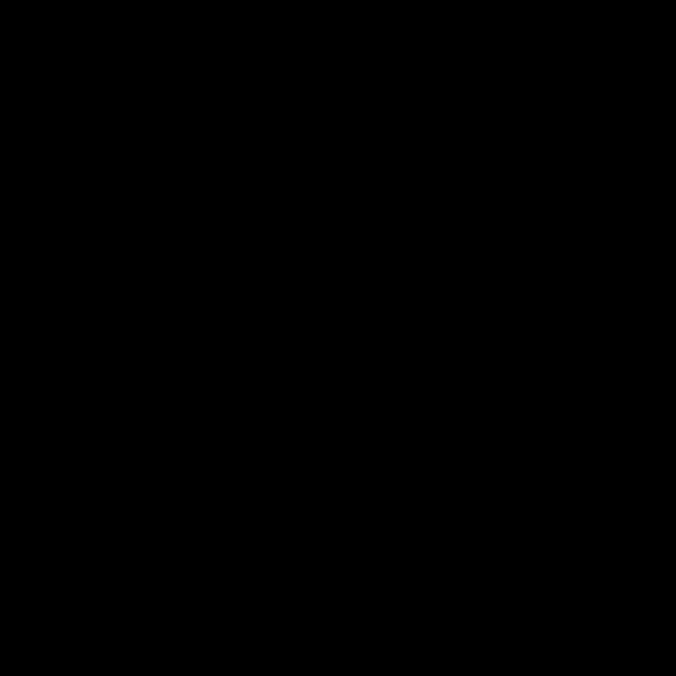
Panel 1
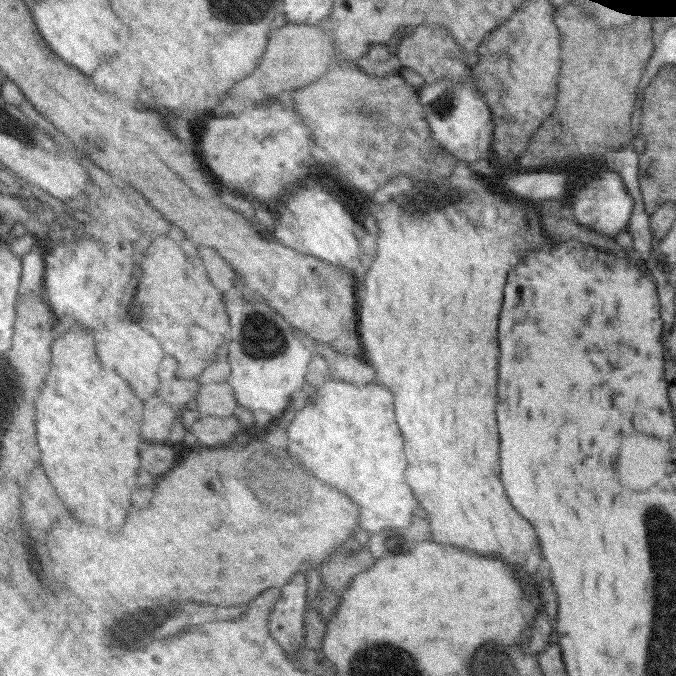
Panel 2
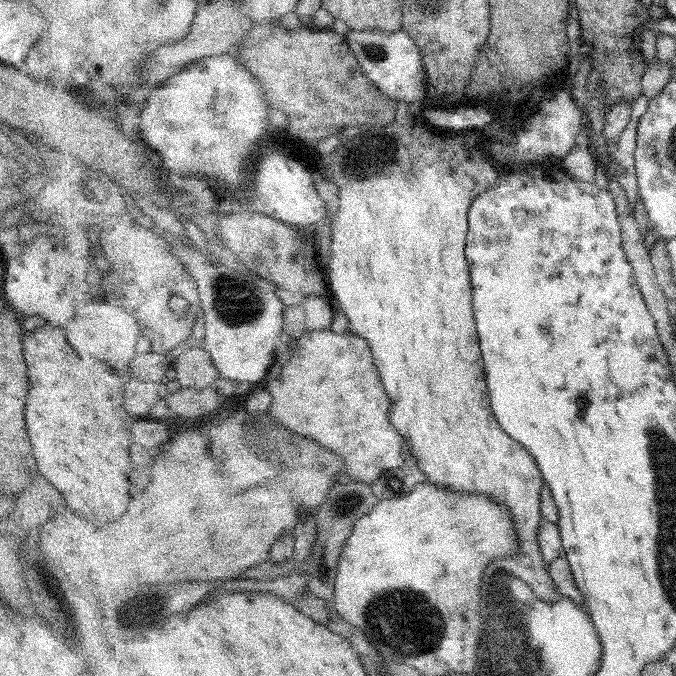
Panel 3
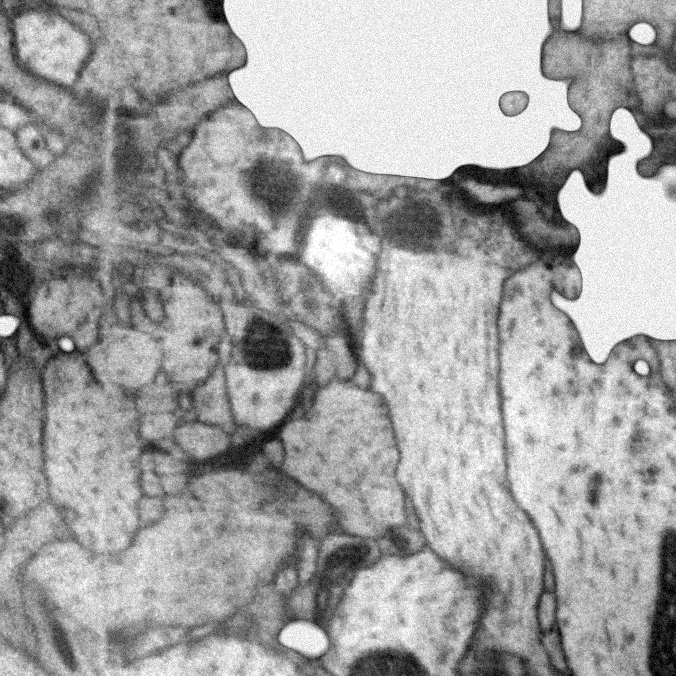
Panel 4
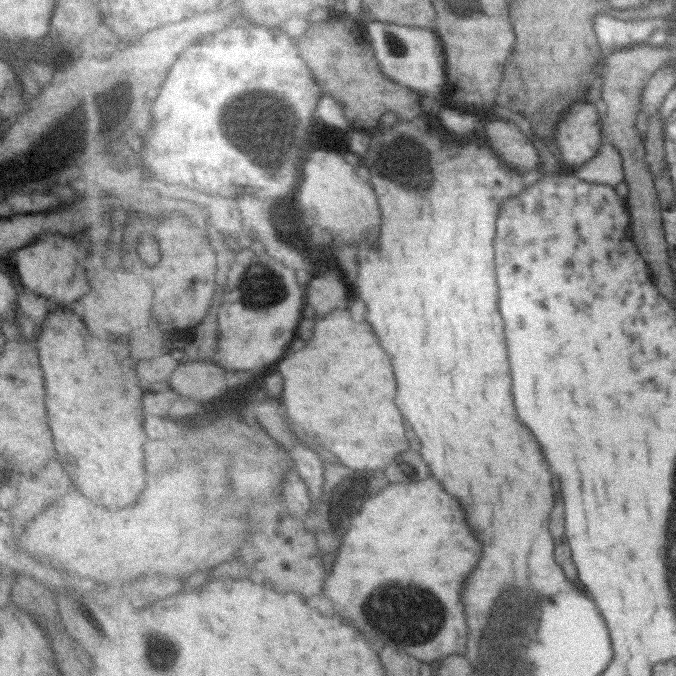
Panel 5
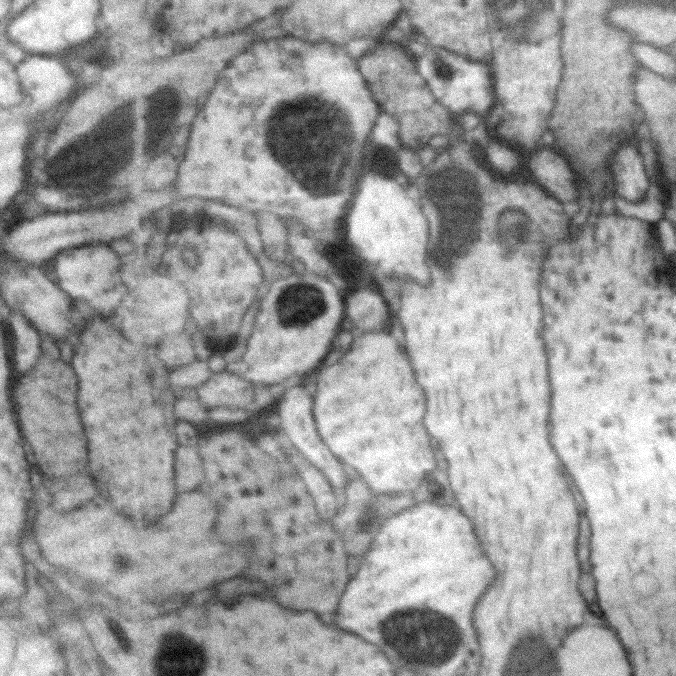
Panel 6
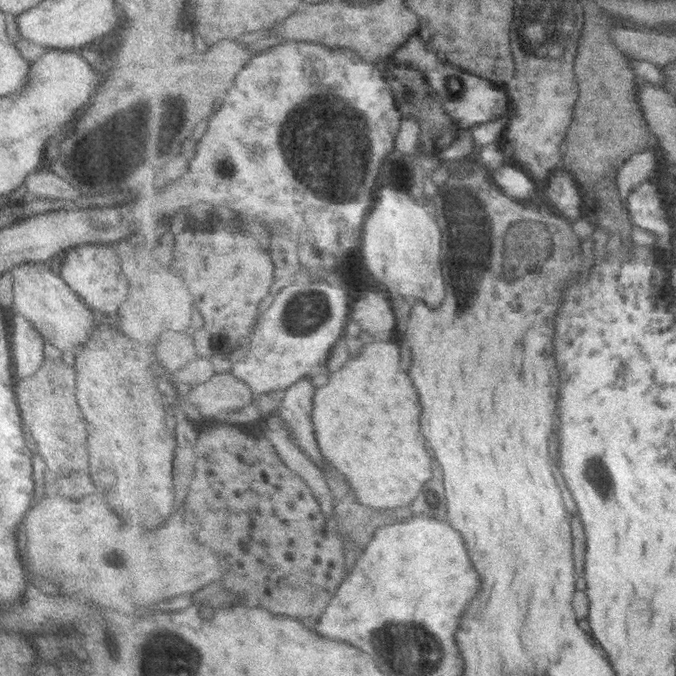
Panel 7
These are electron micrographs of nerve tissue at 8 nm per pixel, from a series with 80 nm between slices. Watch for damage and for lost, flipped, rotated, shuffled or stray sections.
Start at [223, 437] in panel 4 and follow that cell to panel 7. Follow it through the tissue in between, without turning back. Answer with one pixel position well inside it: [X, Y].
[224, 394]

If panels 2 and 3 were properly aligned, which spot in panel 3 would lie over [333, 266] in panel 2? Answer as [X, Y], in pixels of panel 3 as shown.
[292, 219]

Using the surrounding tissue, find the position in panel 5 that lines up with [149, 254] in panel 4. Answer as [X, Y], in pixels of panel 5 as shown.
[136, 197]

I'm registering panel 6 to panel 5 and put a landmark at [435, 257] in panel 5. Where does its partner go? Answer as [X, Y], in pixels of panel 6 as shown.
[475, 279]

